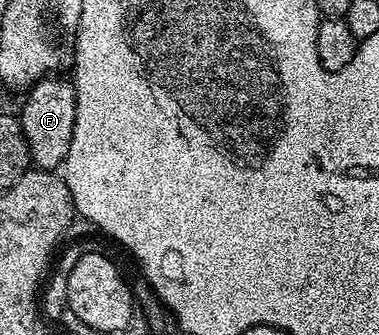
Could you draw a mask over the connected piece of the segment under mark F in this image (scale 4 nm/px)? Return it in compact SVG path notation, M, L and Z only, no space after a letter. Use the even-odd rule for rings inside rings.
M49 76L36 82L27 91L28 99L18 110L24 139L32 157L32 166L55 171L63 167L64 157L70 152L70 140L74 136L76 119L76 87L64 76Z

